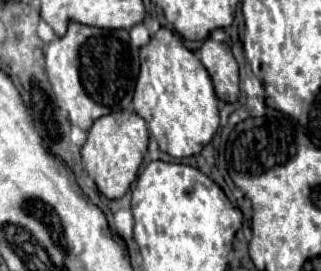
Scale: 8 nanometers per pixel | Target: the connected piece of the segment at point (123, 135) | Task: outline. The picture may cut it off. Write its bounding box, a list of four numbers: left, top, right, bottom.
[81,109,149,199]

